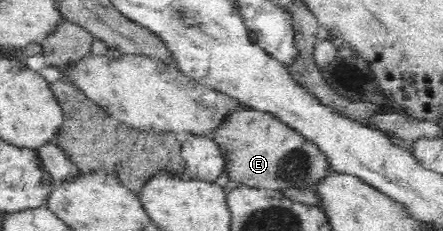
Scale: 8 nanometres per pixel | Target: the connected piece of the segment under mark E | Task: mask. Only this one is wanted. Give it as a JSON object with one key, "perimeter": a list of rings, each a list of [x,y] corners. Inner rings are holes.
{"perimeter":[[[246,107],[239,108],[231,116],[227,116],[222,126],[215,130],[214,139],[225,157],[226,170],[231,181],[250,188],[285,192],[289,188],[305,186],[307,190],[313,190],[315,186],[321,185],[335,174],[327,155],[314,142],[268,112]]]}

